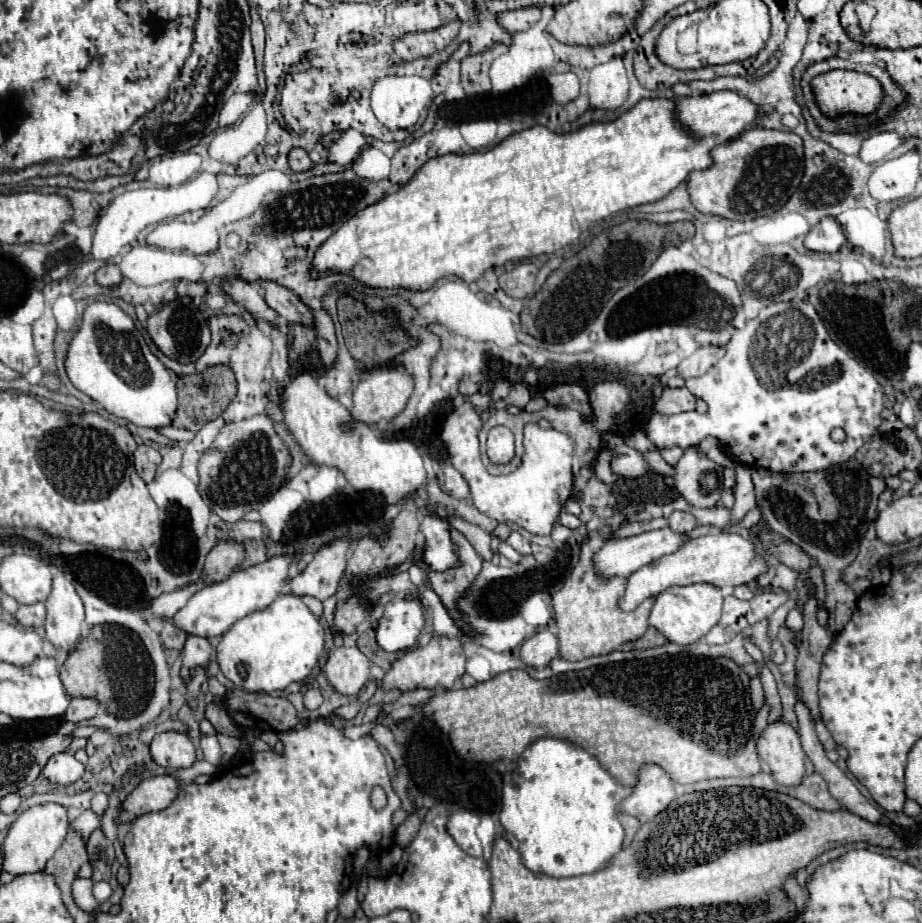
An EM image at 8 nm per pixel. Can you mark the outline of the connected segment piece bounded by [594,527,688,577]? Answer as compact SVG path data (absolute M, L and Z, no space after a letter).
M670 527L658 529L658 531L648 531L648 533L640 533L634 537L626 537L626 539L612 539L608 541L594 557L594 565L596 571L604 577L614 577L614 575L632 575L636 569L642 569L644 565L650 565L652 559L660 559L662 555L674 553L680 545L684 545L684 541L688 541L688 537L684 533L676 533Z

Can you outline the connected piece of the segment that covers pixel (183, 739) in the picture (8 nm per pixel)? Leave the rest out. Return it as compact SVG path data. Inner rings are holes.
M182 731L158 733L150 743L150 757L166 769L190 767L196 761L196 751L190 737Z

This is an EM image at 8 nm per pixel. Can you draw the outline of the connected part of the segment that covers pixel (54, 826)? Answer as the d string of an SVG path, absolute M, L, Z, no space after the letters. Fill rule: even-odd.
M44 803L34 805L26 809L10 827L6 839L4 839L4 871L12 875L24 875L24 873L38 873L44 869L46 861L54 855L54 851L62 845L70 829L68 809L60 803Z

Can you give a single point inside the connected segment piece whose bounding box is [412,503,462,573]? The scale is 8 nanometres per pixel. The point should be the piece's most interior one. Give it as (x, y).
(439, 552)

